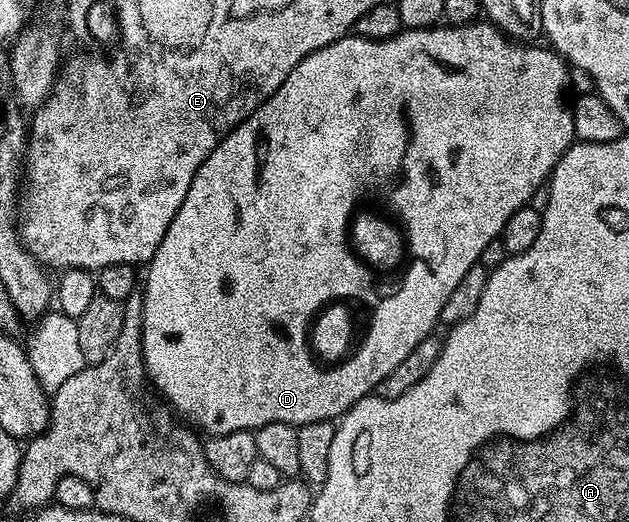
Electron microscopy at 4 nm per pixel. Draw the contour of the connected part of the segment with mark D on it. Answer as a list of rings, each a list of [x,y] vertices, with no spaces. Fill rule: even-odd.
[[[477,19],[470,25],[444,23],[430,29],[404,29],[398,35],[385,41],[349,35],[306,55],[306,59],[302,59],[302,63],[298,63],[298,67],[294,67],[294,71],[290,71],[286,79],[282,79],[282,87],[278,87],[278,91],[274,91],[274,95],[270,95],[270,99],[266,99],[259,105],[244,122],[235,125],[220,140],[218,147],[214,147],[214,151],[206,155],[202,167],[198,167],[190,183],[190,191],[186,191],[186,199],[182,199],[182,207],[178,207],[178,215],[170,219],[170,227],[166,227],[166,235],[162,235],[162,243],[158,243],[158,251],[154,251],[151,261],[147,262],[148,278],[145,281],[143,278],[142,281],[144,295],[142,351],[148,380],[161,398],[185,422],[193,426],[201,425],[206,431],[205,434],[217,437],[239,429],[255,431],[266,423],[290,423],[299,427],[315,421],[339,419],[343,417],[347,409],[354,407],[354,403],[358,403],[358,399],[367,397],[375,391],[378,383],[382,383],[382,379],[386,379],[386,375],[390,375],[390,371],[394,371],[394,367],[398,367],[398,363],[402,363],[402,359],[406,359],[406,355],[410,355],[410,351],[414,351],[414,347],[422,343],[422,339],[433,336],[435,329],[432,328],[440,321],[442,306],[445,305],[446,299],[450,299],[454,287],[458,287],[462,275],[466,275],[470,267],[478,264],[486,243],[499,238],[500,233],[506,227],[506,219],[510,219],[514,211],[529,204],[533,200],[531,197],[539,189],[541,192],[542,186],[551,178],[558,159],[562,159],[564,152],[576,141],[572,107],[569,98],[564,98],[564,92],[569,92],[570,89],[569,66],[555,49],[541,45],[540,43],[517,43],[487,20]]]

